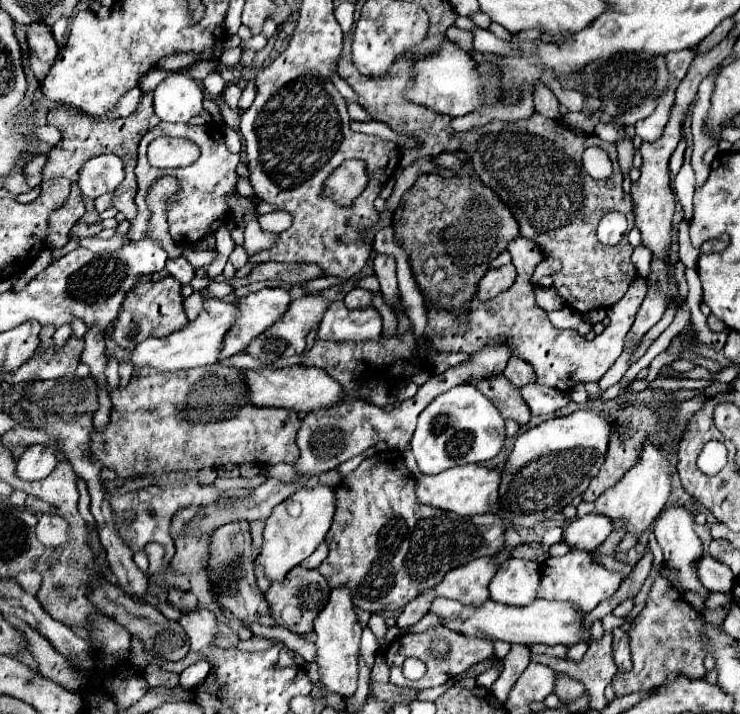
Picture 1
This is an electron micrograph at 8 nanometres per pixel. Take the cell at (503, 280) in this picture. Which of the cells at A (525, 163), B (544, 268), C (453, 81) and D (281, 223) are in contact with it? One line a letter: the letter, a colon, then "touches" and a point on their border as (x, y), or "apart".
A: apart
B: apart
C: apart
D: apart

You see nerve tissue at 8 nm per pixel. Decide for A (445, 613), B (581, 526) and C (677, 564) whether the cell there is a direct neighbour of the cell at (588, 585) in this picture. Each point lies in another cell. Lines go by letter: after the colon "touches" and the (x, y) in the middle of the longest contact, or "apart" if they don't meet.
A: touches (562, 601)
B: touches (581, 550)
C: apart

